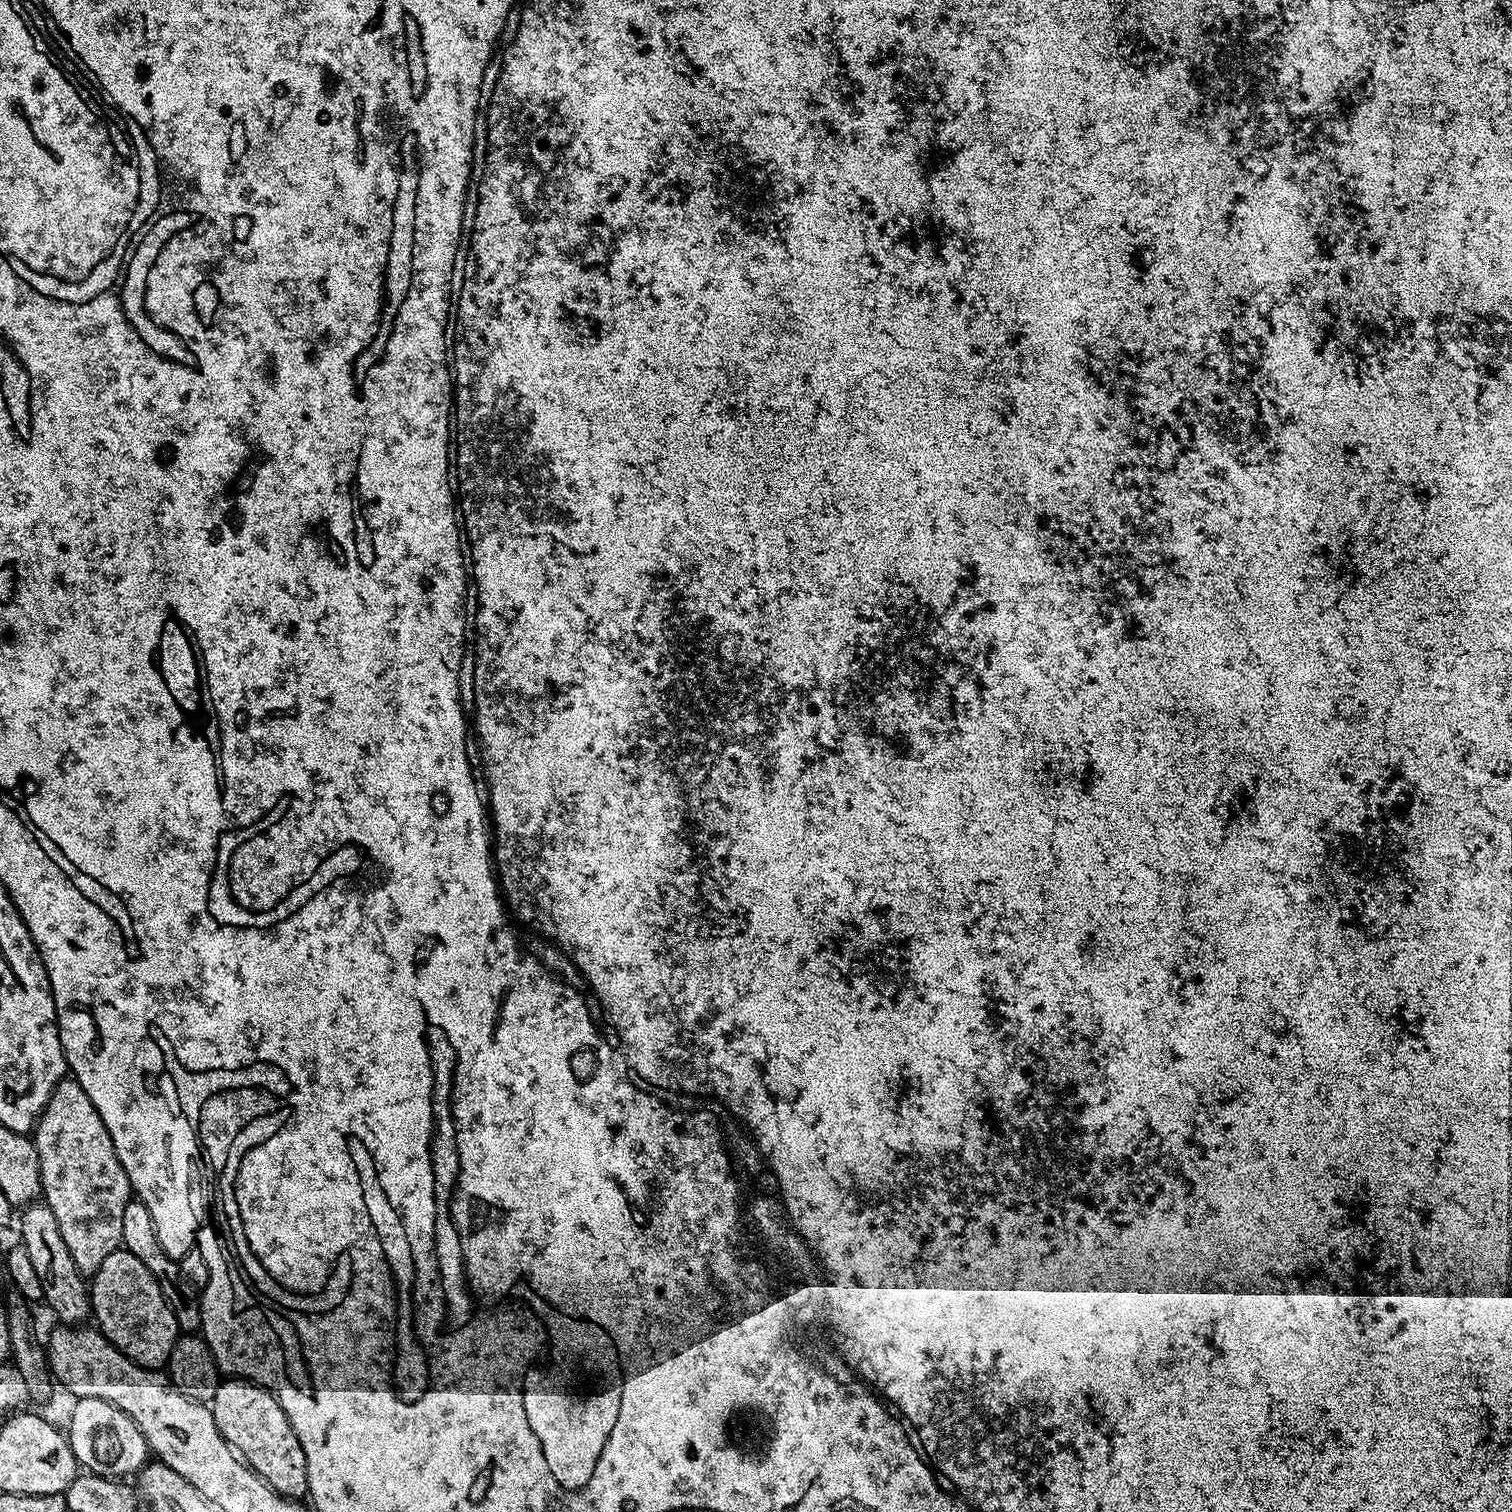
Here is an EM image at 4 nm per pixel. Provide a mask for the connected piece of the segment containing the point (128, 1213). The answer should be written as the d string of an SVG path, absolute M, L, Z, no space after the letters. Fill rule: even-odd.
M129 1199L126 1210L122 1214L122 1238L120 1239L123 1251L134 1254L150 1274L158 1282L162 1290L162 1298L166 1306L170 1306L170 1314L174 1314L174 1322L180 1328L181 1333L196 1334L201 1331L202 1310L200 1309L200 1296L184 1281L184 1276L180 1273L180 1264L162 1250L162 1242L158 1242L158 1234L154 1230L154 1218L150 1218L150 1210L138 1199Z

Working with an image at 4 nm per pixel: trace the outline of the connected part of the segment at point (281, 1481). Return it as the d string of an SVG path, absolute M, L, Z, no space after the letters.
M224 1378L210 1405L214 1426L224 1441L235 1448L240 1459L255 1470L278 1494L303 1501L308 1496L306 1454L288 1416L272 1393L243 1378Z

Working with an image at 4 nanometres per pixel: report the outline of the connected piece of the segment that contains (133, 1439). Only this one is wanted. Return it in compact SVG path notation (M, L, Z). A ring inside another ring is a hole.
M79 1398L72 1408L66 1435L81 1469L109 1478L132 1478L149 1463L150 1453L142 1430L130 1418L122 1414L118 1406L102 1402L102 1398ZM129 1476L129 1477L128 1477Z

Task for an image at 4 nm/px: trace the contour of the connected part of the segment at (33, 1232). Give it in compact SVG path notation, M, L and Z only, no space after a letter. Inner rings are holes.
M43 1202L33 1203L25 1207L18 1216L18 1226L20 1222L19 1243L24 1245L26 1254L30 1254L30 1263L34 1265L34 1270L38 1274L38 1282L42 1282L43 1303L48 1304L48 1308L57 1316L59 1323L64 1326L80 1326L85 1323L84 1319L90 1316L90 1296L86 1291L86 1276L74 1266L74 1260L70 1258L70 1250L66 1247L66 1242L62 1239L62 1230L58 1230L58 1222L54 1218L54 1210Z

